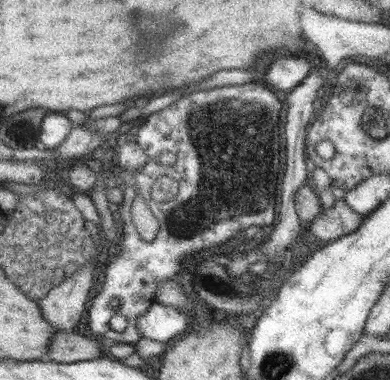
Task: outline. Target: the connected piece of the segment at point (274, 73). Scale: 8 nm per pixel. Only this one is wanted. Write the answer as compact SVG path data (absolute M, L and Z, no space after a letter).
M295 55L277 57L266 69L264 84L285 95L287 91L302 83L310 69L305 59L297 59Z

